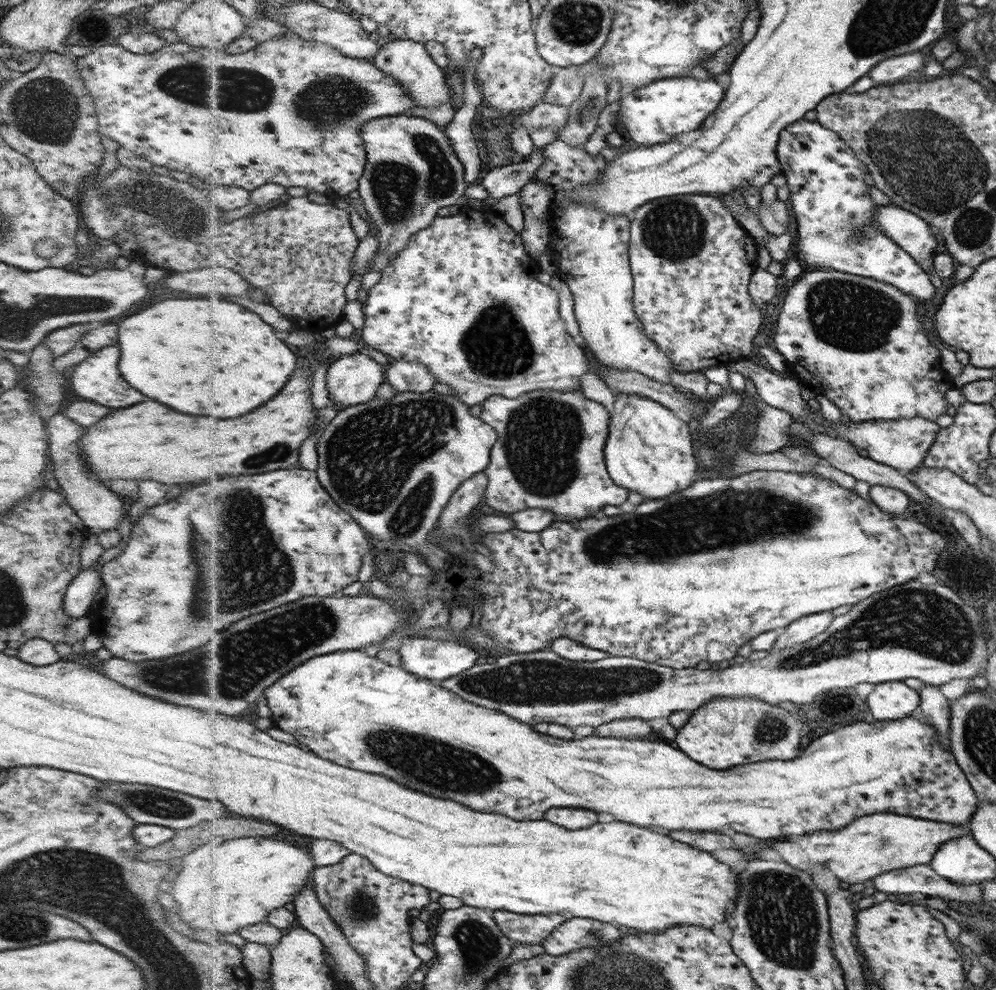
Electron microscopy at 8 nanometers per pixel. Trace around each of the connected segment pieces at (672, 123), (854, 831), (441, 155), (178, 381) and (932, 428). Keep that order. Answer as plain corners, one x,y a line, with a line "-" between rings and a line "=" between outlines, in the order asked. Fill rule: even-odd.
672,77
654,80
643,87
634,88
620,99
620,110
616,116
617,130
623,132
629,143
638,146
656,146
670,143
672,138
698,131
725,98
722,86
709,77
698,80
694,77
=
876,813
861,817
862,820
854,820
851,824
847,824
841,830
817,830
811,834
804,836
787,837
780,842
774,844
774,850
778,853
790,866
800,869
804,872
814,872
814,869
804,869
810,862
822,863
826,868
830,868
830,872
840,881
848,882
848,884
870,883
876,877
880,877
882,873
896,871
899,868
910,868
920,864
930,864
935,852
939,850
941,844
966,836
970,834
970,828
964,825
953,825
933,820
924,820
920,817
904,816
900,813
=
403,115
378,118
364,124
363,136
367,142
369,161
361,180
360,194
373,218
375,227
371,228
380,235
380,249
376,254
381,255
376,258
374,269
383,276
383,272
391,267
392,261
400,252
410,248
412,238
416,238
415,234
432,226
442,208
463,201
468,187
466,170
463,161
456,156
456,146
452,143
452,138
448,137
446,128
426,118
=
162,300
120,324
120,374
142,394
174,410
238,418
276,398
300,358
260,314
226,300
=
919,416
898,420
867,420
848,424
840,420
835,424
835,430
837,434
841,434
842,439
849,440
856,448
866,450
868,456
876,462
894,467
906,475
923,464
924,457
930,445
935,441
939,428
936,421

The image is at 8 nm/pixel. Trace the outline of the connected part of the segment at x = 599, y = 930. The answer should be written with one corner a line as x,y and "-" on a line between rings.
572,917
560,924
547,940
541,945
546,953
552,956
568,955
569,952
576,952
580,948
596,948
600,944
608,944
614,940
620,940
622,932
620,928
598,922
598,920
584,920
584,918

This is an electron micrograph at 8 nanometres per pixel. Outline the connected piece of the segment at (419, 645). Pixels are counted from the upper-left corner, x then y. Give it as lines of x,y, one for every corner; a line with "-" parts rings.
412,636
403,640
401,657
401,666
408,672
439,682
475,667
479,655
453,639

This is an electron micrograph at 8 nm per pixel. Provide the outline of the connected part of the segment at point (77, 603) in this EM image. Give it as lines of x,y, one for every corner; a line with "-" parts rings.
98,567
83,569
66,589
64,608
72,618
82,618
91,614
93,601
97,592
103,586

